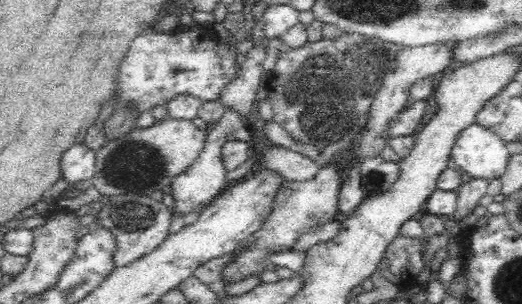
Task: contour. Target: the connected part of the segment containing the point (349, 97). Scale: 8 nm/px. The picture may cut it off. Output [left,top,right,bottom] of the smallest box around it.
[267,31,400,148]

